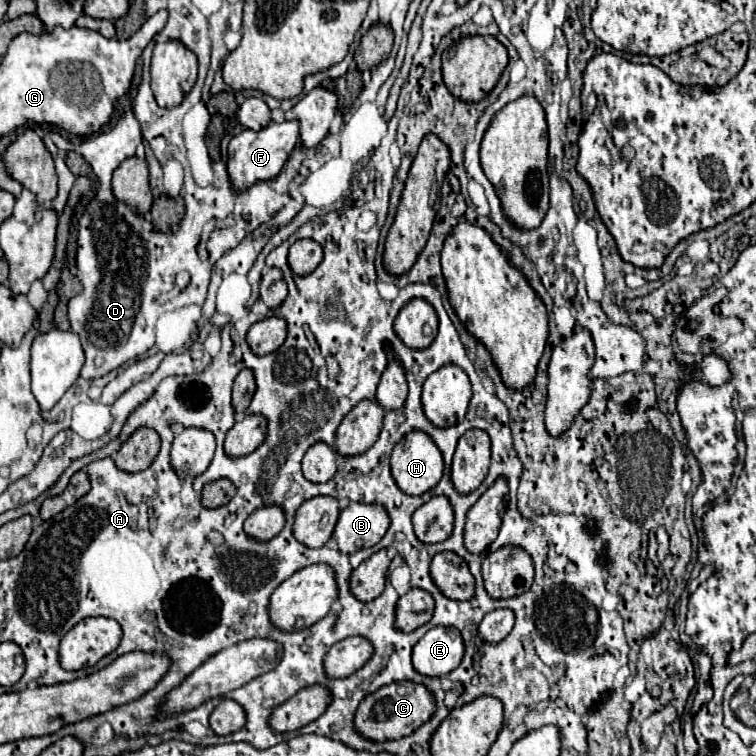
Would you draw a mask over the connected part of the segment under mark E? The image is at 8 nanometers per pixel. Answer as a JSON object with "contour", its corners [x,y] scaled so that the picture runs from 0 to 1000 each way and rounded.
{"contour":[[[599,829],[567,832],[546,858],[546,880],[557,893],[583,896],[607,882],[615,866],[610,837]]]}

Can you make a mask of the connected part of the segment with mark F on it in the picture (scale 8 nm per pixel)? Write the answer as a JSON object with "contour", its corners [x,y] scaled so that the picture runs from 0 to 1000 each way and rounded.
{"contour":[[[358,160],[345,173],[324,171],[316,179],[311,179],[303,189],[303,216],[300,216],[300,226],[308,245],[313,250],[327,250],[337,239],[366,234],[374,216],[382,210],[393,184],[396,184],[396,160],[374,160],[374,163]]]}

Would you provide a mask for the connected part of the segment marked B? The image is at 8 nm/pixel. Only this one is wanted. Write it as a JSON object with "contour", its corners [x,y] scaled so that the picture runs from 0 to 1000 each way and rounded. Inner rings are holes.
{"contour":[[[464,665],[451,676],[440,713],[454,731],[470,731],[483,724],[493,724],[512,705],[515,681],[504,668]]]}

